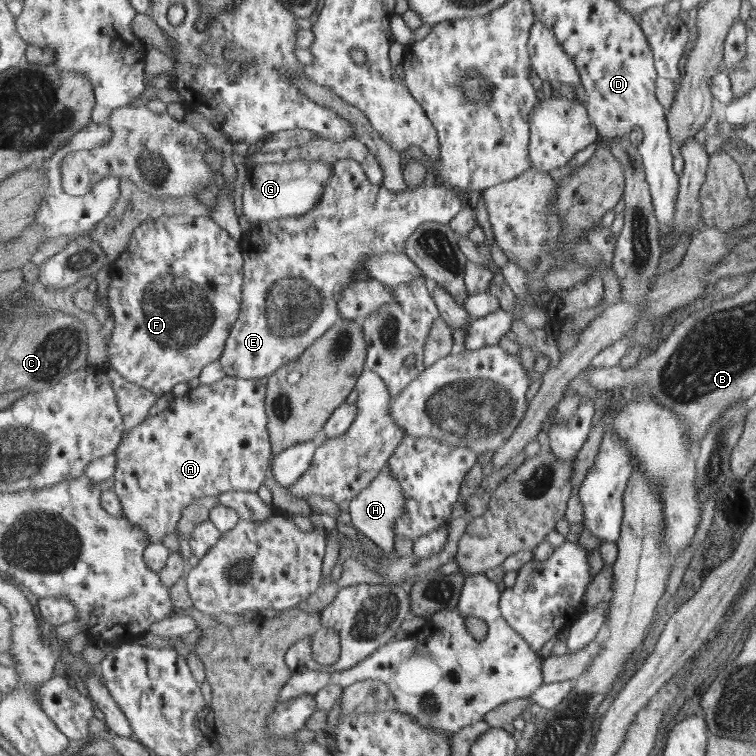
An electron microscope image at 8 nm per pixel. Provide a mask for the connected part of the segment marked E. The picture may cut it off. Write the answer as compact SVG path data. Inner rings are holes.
M353 158L338 159L334 161L334 166L335 169L333 169L333 175L331 175L331 179L329 179L329 183L327 183L325 194L313 211L299 217L279 219L269 225L258 224L254 226L254 229L244 230L245 237L241 240L245 263L242 308L240 318L237 319L237 322L233 325L231 334L229 335L229 340L224 350L224 356L220 358L227 376L239 377L242 379L267 379L287 363L299 359L300 356L308 350L309 346L312 346L316 340L319 340L329 328L333 327L334 324L340 320L339 299L341 299L341 293L343 293L345 287L349 287L353 281L357 281L354 279L355 270L363 269L363 261L365 261L367 257L371 257L371 255L375 255L375 253L405 253L405 241L413 235L419 226L426 222L449 224L465 205L463 195L460 195L460 193L456 195L455 192L453 192L453 188L445 188L445 186L437 182L427 182L424 185L417 186L413 191L405 190L399 193L389 192L385 186L381 186L381 190L377 192L377 197L375 197L373 190L371 190L371 180L369 180L363 166L361 166L357 160L353 160Z

